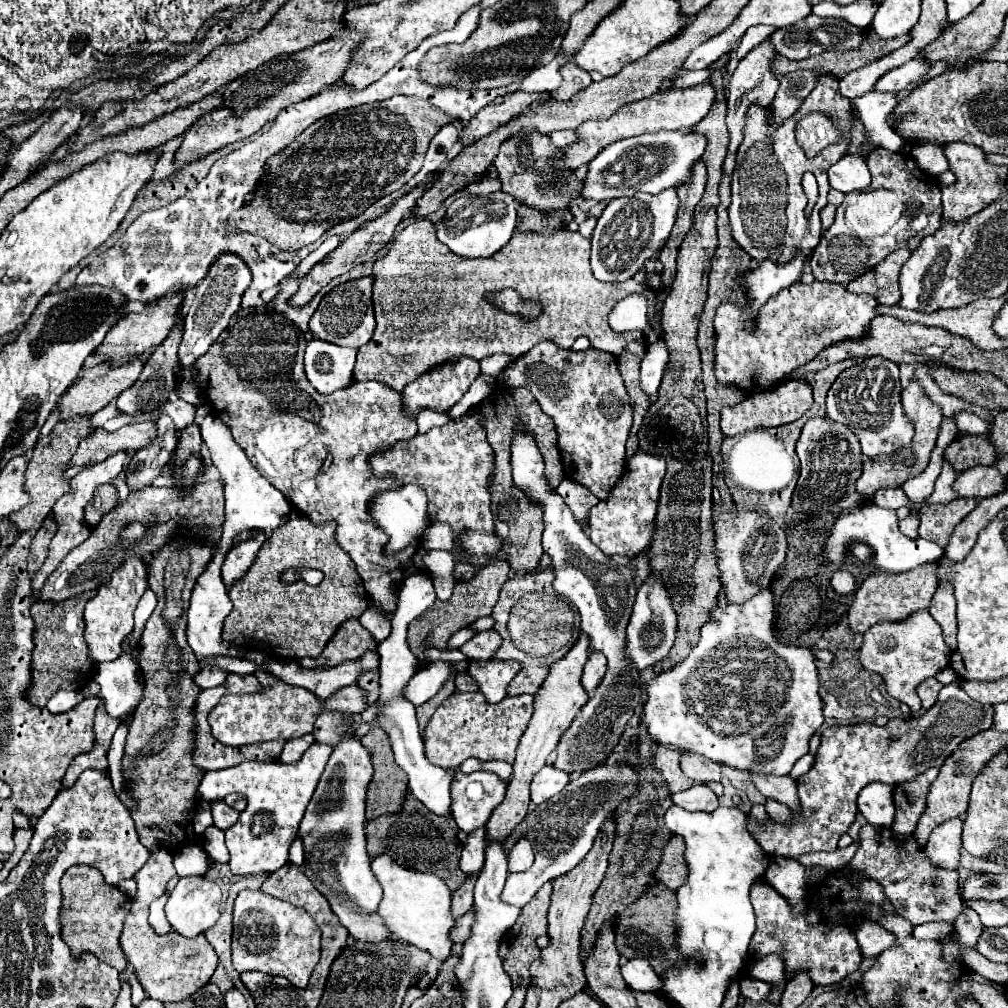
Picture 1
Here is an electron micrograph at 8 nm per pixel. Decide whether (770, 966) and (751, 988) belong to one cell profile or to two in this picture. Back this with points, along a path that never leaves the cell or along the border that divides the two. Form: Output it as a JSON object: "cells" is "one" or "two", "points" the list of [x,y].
{"cells":"two","points":[[747,974],[749,976],[754,976],[755,978],[761,979],[762,981],[770,982],[773,985],[773,994],[769,996],[769,1002]]}

